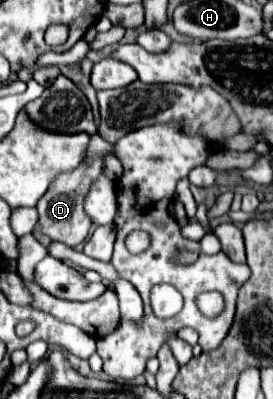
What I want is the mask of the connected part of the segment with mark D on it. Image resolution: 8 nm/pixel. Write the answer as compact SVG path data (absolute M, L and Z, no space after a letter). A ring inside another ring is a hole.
M93 134L89 140L89 146L87 146L87 152L85 152L85 160L75 170L57 174L53 178L53 182L49 184L47 192L41 196L41 200L37 204L39 224L41 224L41 232L45 236L49 236L51 240L63 242L63 244L75 248L77 244L81 244L87 238L91 222L89 222L87 214L83 212L83 198L85 198L89 186L93 184L93 180L101 174L101 164L103 164L101 156L105 152L113 152L113 144L101 140L99 134Z

